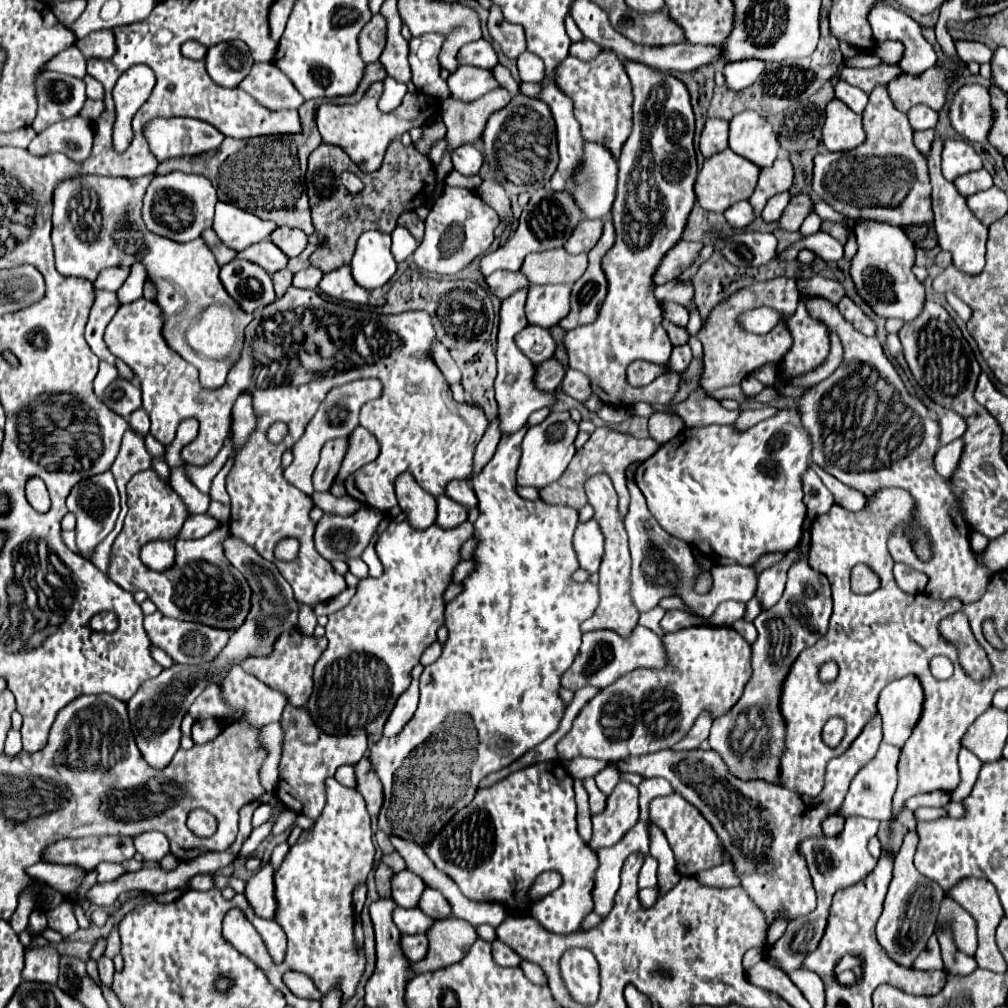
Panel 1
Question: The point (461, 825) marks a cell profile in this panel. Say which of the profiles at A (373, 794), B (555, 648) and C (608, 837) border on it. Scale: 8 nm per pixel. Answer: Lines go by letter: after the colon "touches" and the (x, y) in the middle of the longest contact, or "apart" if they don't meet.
A: apart
B: touches (450, 818)
C: touches (590, 846)

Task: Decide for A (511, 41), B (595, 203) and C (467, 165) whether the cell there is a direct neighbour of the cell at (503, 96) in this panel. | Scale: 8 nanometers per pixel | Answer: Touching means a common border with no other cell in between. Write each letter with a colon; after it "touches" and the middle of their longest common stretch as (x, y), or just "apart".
A: apart
B: apart
C: touches (465, 143)

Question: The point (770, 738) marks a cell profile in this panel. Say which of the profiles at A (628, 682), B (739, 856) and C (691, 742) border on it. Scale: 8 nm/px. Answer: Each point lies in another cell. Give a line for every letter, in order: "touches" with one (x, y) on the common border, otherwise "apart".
A: touches (745, 686)
B: touches (730, 773)
C: touches (710, 729)

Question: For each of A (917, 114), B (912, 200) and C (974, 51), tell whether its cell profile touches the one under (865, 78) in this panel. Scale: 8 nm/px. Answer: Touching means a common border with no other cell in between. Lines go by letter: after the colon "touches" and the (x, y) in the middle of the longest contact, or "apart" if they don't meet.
A: apart
B: touches (877, 87)
C: apart

